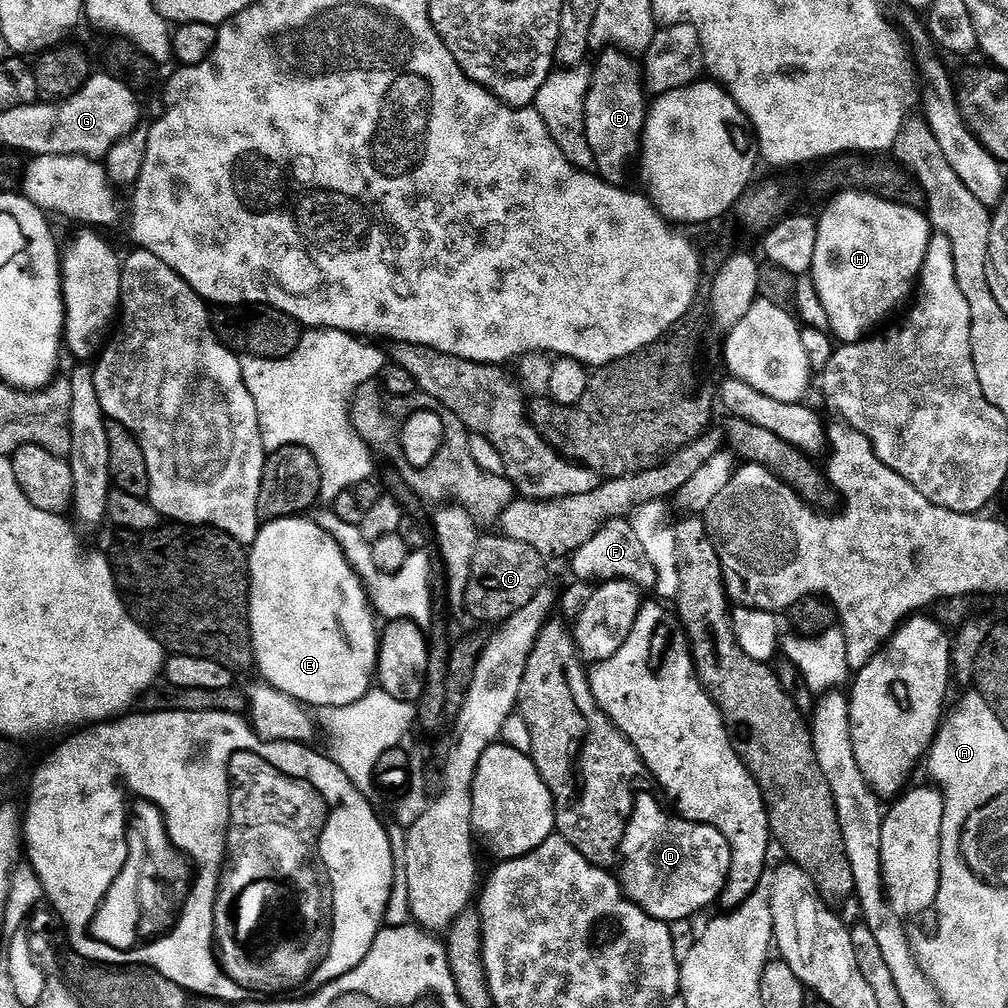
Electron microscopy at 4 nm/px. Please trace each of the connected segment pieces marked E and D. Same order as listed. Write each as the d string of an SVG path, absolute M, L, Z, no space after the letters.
M303 515L287 516L281 520L267 521L261 527L260 533L256 536L256 541L250 545L248 552L248 621L252 631L252 655L254 657L255 671L260 671L263 679L270 686L274 686L282 694L294 698L300 704L311 706L313 704L316 710L331 708L337 704L351 704L366 692L371 692L374 687L374 677L377 675L376 664L379 658L379 648L381 633L376 628L376 616L372 613L372 604L368 601L368 592L365 581L350 566L346 554L310 518Z
M637 791L632 806L632 816L628 819L628 829L618 853L618 879L624 895L633 900L646 914L655 920L673 922L688 920L699 914L703 908L715 905L728 882L728 871L732 865L732 851L726 838L714 826L695 824L693 820L677 818L660 809L660 804L648 792Z

